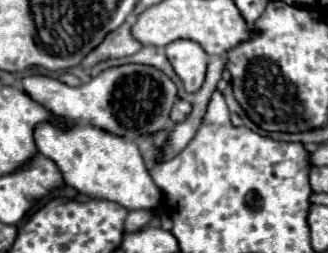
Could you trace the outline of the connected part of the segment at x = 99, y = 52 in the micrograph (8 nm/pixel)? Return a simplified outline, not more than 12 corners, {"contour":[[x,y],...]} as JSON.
{"contour":[[133,21],[111,31],[85,59],[91,67],[105,59],[129,57],[143,45],[131,37]]}

